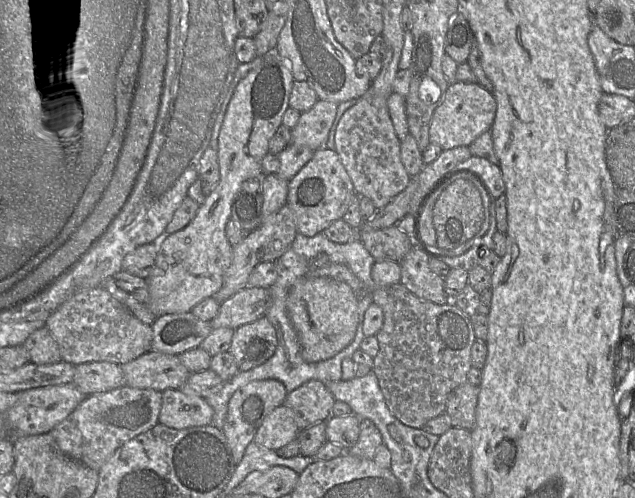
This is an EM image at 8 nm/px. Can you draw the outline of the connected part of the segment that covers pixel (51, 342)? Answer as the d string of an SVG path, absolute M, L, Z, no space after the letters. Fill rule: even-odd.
M47 326L30 334L23 345L30 355L31 363L51 365L63 361L58 344Z

